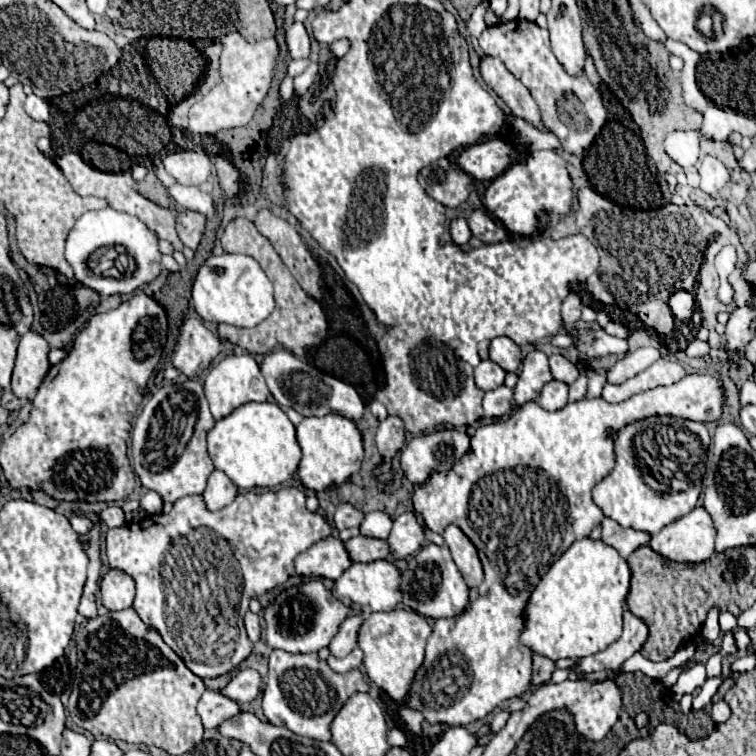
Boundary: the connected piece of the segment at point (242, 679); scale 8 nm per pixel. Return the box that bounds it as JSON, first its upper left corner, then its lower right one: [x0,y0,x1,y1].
[223,669,261,701]

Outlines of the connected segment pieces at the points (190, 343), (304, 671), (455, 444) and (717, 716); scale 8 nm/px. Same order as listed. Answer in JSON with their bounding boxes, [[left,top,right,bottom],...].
[[173,319,223,379],[263,651,369,741],[401,429,471,485],[711,701,731,723]]

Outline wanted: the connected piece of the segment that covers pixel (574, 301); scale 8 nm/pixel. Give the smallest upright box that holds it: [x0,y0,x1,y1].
[561,293,583,325]

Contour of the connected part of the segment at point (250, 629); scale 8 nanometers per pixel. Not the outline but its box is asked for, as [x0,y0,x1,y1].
[245,611,261,643]

